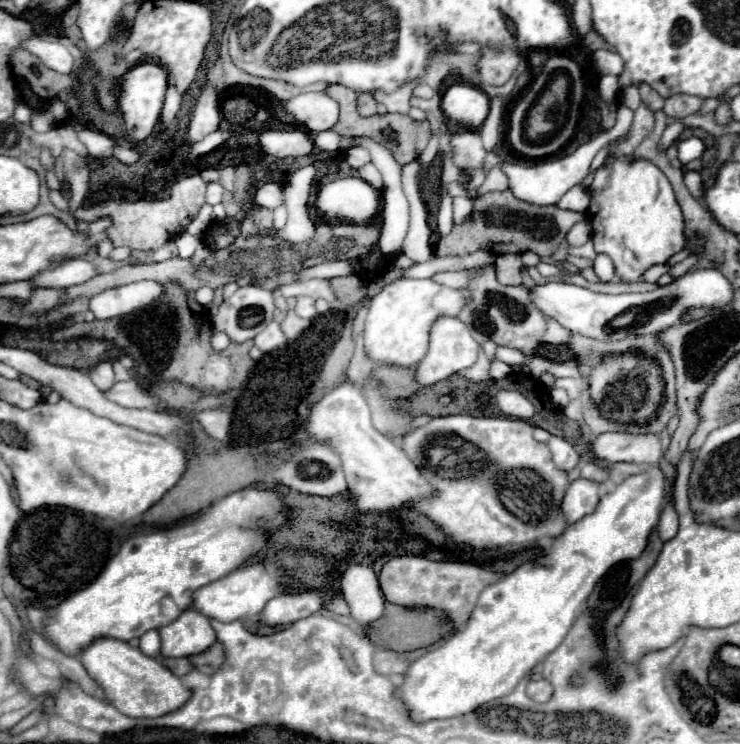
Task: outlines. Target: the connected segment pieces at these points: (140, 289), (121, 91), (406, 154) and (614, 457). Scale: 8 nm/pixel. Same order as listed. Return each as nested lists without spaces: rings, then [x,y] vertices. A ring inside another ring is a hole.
[[[140,280],[94,294],[88,300],[88,308],[94,312],[98,320],[106,320],[126,316],[138,308],[146,308],[146,304],[154,304],[158,296],[162,296],[162,286],[158,282]]]
[[[140,62],[132,66],[128,72],[124,72],[124,76],[118,80],[118,112],[124,120],[131,142],[144,141],[154,132],[164,106],[164,94],[166,94],[166,72],[156,62]]]
[[[332,84],[328,90],[326,90],[334,100],[338,100],[340,104],[340,120],[338,124],[332,128],[334,132],[338,134],[344,134],[344,136],[368,136],[372,140],[376,140],[378,144],[382,144],[384,148],[388,148],[394,158],[400,162],[400,164],[406,164],[410,160],[416,160],[422,150],[426,148],[428,140],[430,140],[430,124],[424,120],[424,122],[416,122],[404,114],[376,114],[372,118],[362,118],[356,110],[356,92],[346,88],[346,86],[340,86],[340,84]]]
[[[606,432],[592,442],[596,458],[606,462],[636,462],[656,464],[662,456],[662,438],[654,432]]]

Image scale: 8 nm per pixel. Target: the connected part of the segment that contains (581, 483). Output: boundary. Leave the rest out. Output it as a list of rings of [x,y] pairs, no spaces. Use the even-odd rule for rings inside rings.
[[[578,478],[566,490],[566,496],[562,500],[562,512],[564,512],[566,520],[570,524],[574,524],[574,522],[582,520],[584,516],[588,516],[590,512],[594,512],[598,506],[598,500],[600,500],[598,482]]]

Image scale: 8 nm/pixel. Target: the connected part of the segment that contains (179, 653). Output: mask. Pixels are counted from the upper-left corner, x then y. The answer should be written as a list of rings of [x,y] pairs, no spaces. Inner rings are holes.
[[[188,608],[178,620],[158,630],[162,638],[162,656],[182,658],[204,652],[216,642],[216,634],[210,626],[210,618],[202,612]]]

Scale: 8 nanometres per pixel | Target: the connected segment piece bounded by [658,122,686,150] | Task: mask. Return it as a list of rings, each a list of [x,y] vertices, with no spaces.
[[[672,122],[672,124],[668,124],[666,126],[666,130],[664,130],[664,134],[662,134],[662,140],[660,140],[660,150],[666,150],[674,140],[678,140],[678,136],[682,134],[686,130],[686,126],[682,124],[682,122]]]

